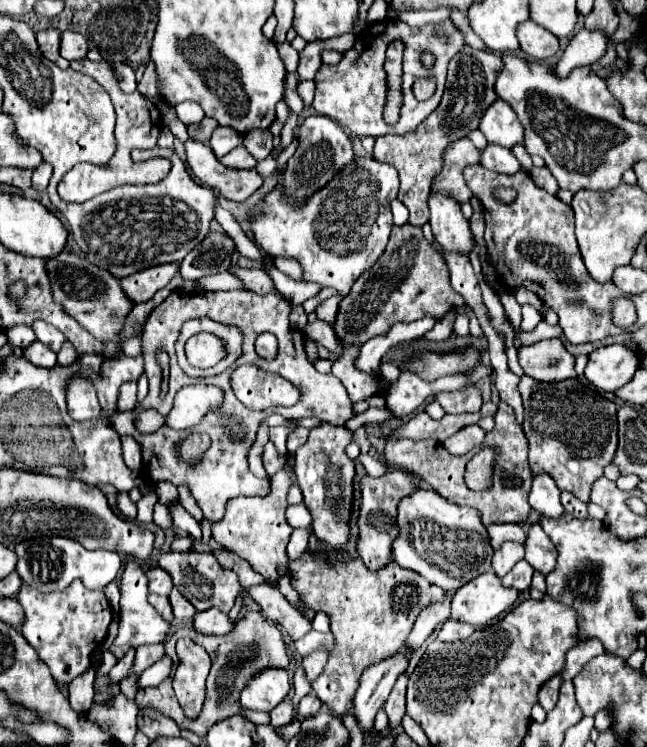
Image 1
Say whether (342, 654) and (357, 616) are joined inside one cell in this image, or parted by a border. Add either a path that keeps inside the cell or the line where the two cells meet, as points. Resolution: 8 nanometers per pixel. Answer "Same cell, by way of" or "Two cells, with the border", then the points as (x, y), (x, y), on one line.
Same cell, by way of (353, 644)

